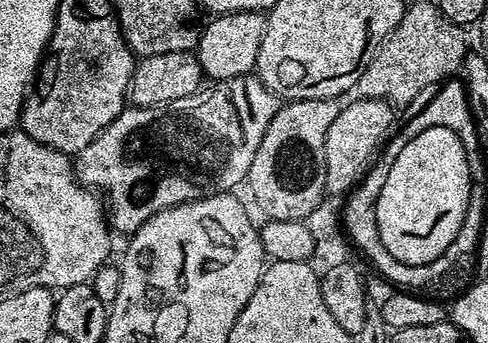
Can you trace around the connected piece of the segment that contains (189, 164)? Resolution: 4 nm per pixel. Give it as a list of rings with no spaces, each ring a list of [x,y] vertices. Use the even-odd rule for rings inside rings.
[[[252,72],[240,78],[217,81],[210,86],[212,87],[209,88],[208,86],[201,89],[197,94],[186,96],[185,99],[174,100],[172,103],[166,103],[162,106],[142,107],[133,104],[129,105],[89,146],[80,151],[74,164],[75,169],[85,183],[91,184],[93,187],[101,186],[108,193],[108,198],[106,197],[106,217],[111,229],[117,235],[131,236],[135,234],[138,228],[142,228],[142,224],[146,224],[146,220],[150,220],[150,216],[154,216],[166,208],[177,206],[180,202],[193,202],[194,199],[202,198],[206,194],[223,194],[235,191],[237,189],[235,186],[239,182],[241,185],[247,179],[248,169],[254,160],[254,152],[258,152],[258,144],[262,144],[262,136],[266,136],[266,128],[270,124],[270,120],[274,120],[274,116],[279,112],[282,105],[281,99],[273,90],[265,88],[255,73]]]

